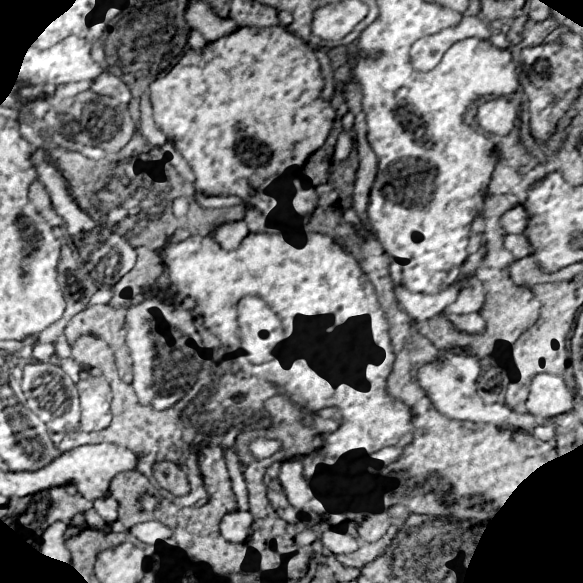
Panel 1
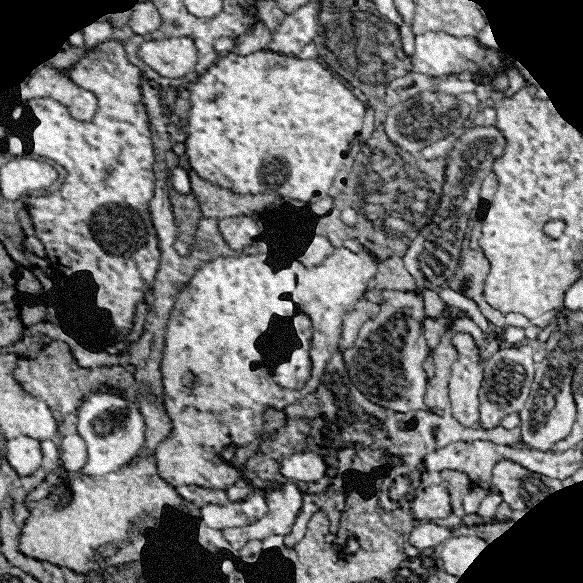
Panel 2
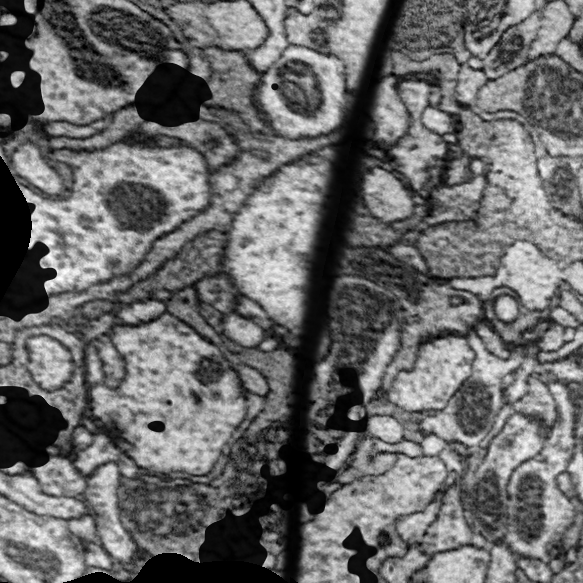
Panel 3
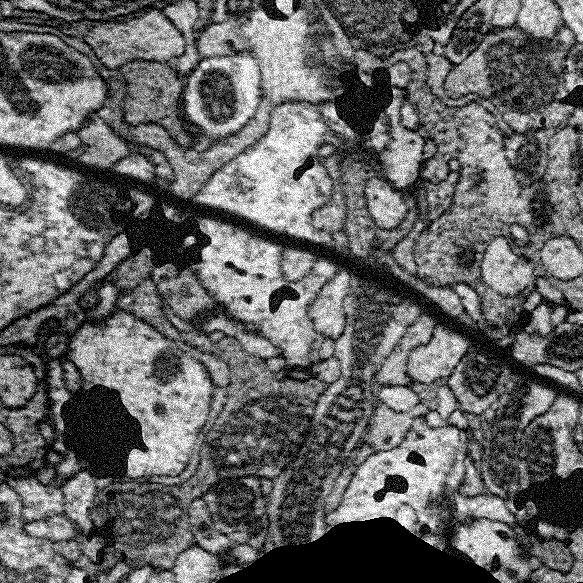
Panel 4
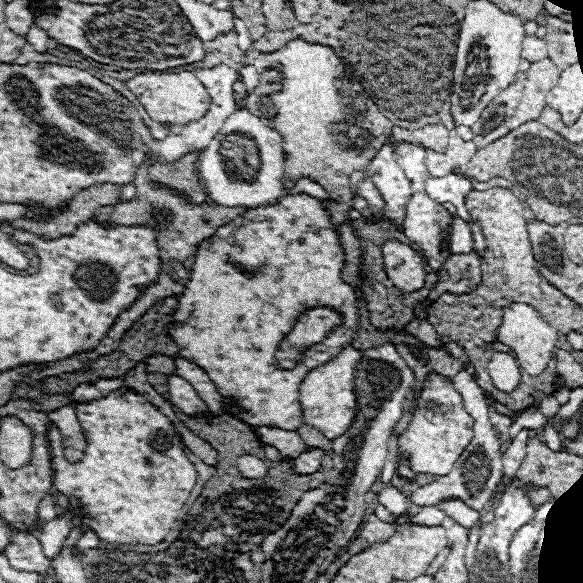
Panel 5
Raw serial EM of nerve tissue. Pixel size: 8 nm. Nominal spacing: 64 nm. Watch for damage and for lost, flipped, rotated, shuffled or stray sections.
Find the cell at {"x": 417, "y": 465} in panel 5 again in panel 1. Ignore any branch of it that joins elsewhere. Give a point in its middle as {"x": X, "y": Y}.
{"x": 94, "y": 394}

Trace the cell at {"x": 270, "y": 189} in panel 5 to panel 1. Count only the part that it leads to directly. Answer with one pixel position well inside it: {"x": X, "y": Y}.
{"x": 449, "y": 383}

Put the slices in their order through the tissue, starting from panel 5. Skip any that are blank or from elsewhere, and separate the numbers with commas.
5, 3, 4, 2, 1

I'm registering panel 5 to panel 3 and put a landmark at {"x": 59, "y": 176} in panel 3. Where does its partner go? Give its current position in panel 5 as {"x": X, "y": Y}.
{"x": 29, "y": 253}

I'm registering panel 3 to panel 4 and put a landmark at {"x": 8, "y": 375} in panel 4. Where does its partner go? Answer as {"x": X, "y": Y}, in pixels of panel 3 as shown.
{"x": 44, "y": 352}

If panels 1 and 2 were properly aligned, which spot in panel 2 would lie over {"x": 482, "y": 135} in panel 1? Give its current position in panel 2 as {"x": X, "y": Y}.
{"x": 39, "y": 197}

